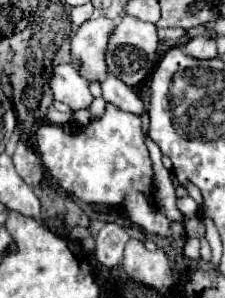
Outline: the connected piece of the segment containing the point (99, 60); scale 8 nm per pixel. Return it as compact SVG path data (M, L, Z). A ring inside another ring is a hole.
M104 16L90 18L70 40L70 62L82 78L88 78L88 82L102 82L108 74L104 52L112 28L114 22Z

